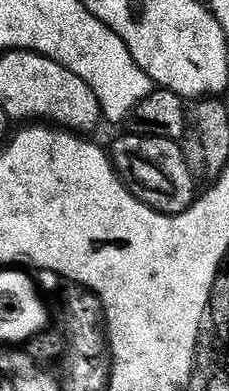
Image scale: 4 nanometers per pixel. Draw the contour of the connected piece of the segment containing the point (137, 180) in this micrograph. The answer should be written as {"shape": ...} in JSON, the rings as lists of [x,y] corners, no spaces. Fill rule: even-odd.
{"shape":[[[122,134],[122,139],[117,139],[111,146],[111,158],[113,167],[117,175],[125,182],[125,188],[132,193],[140,203],[159,212],[160,215],[182,215],[184,211],[193,203],[195,198],[195,181],[190,176],[190,170],[187,169],[186,162],[183,161],[180,142],[155,137],[154,135],[131,135]]]}

